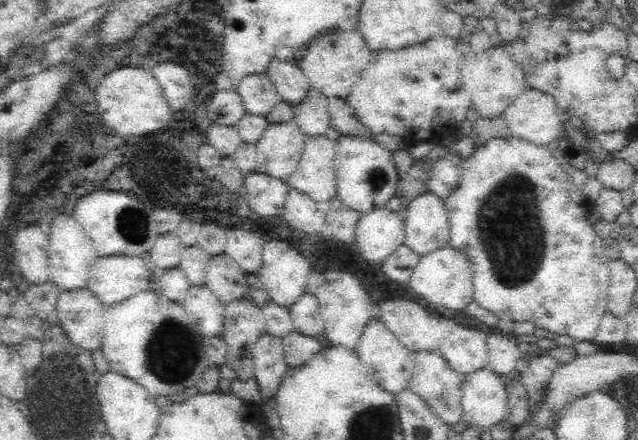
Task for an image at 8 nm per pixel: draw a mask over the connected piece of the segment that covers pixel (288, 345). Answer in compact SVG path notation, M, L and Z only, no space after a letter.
M295 330L281 338L281 347L285 361L290 367L299 367L308 363L323 348L318 338L304 336Z

